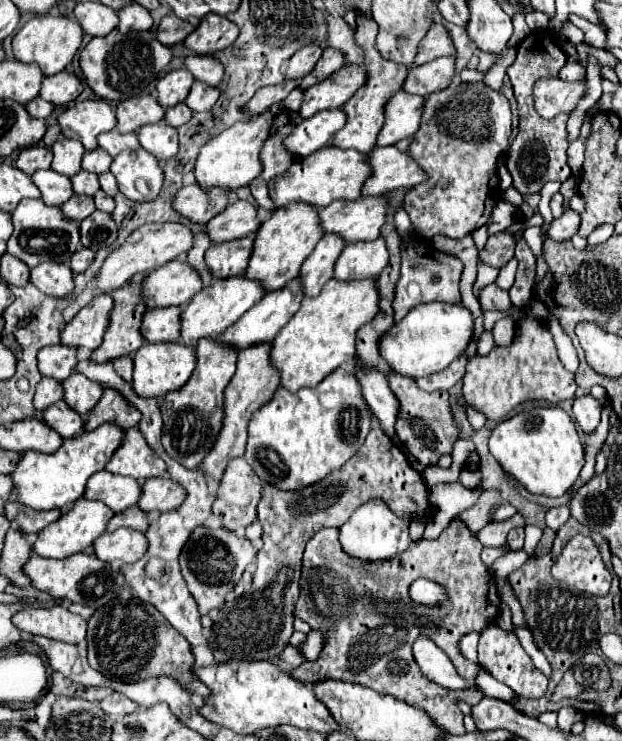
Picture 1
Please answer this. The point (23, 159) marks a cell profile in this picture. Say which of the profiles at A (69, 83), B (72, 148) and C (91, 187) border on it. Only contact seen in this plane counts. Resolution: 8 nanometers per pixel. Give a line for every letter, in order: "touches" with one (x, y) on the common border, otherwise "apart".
A: apart
B: touches (52, 158)
C: apart

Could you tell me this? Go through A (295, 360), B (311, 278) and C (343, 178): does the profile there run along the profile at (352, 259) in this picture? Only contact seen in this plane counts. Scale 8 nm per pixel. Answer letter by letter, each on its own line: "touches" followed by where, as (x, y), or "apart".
A: touches (353, 279)
B: touches (336, 260)
C: apart

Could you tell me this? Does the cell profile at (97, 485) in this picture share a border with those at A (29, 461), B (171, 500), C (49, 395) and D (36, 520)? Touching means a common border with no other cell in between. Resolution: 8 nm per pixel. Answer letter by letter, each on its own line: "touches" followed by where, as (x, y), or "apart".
A: touches (89, 478)
B: touches (140, 492)
C: apart
D: apart

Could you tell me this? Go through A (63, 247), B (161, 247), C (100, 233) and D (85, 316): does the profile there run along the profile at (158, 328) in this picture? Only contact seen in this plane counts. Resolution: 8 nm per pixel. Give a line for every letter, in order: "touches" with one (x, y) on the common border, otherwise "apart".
A: apart
B: apart
C: apart
D: apart

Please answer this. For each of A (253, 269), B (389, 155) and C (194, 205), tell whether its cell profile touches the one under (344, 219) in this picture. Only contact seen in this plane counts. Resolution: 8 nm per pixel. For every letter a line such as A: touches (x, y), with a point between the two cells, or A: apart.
A: touches (319, 222)
B: touches (372, 195)
C: apart

